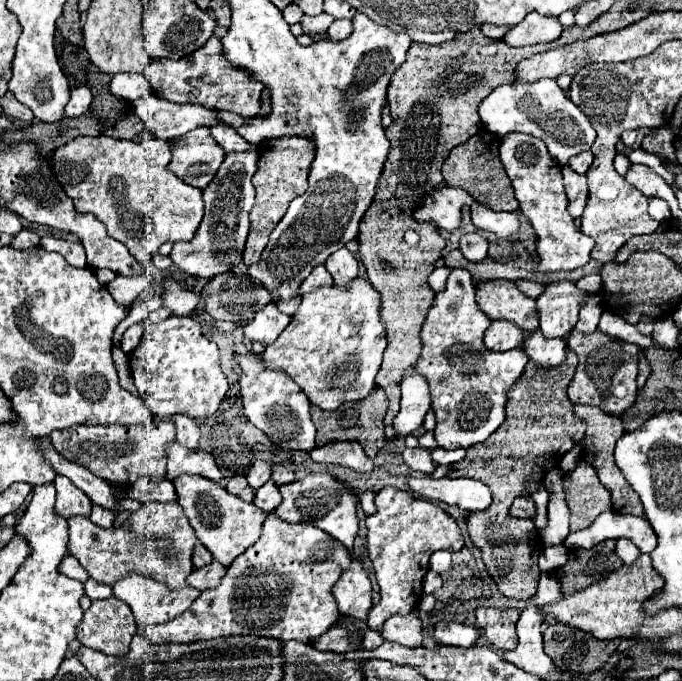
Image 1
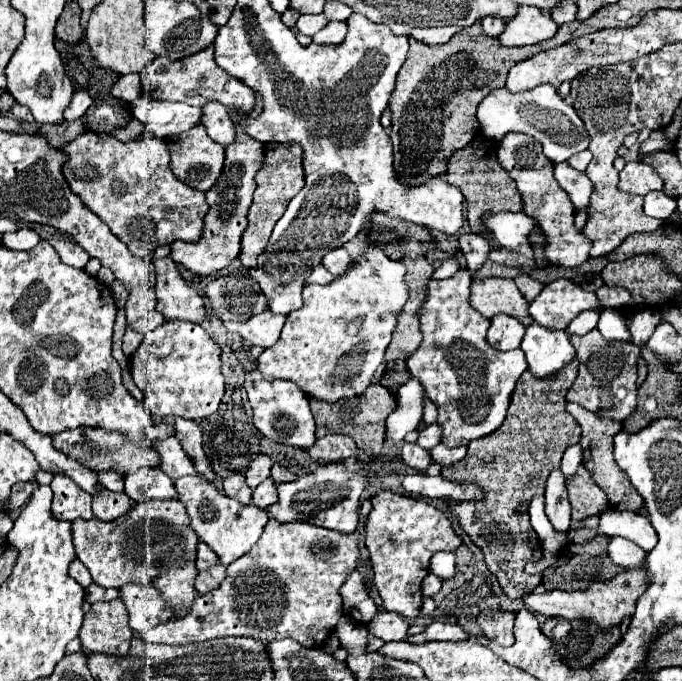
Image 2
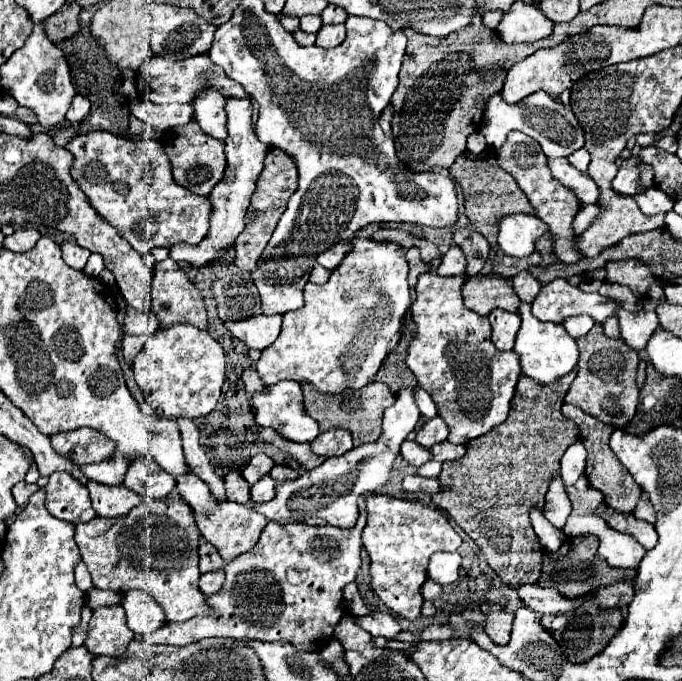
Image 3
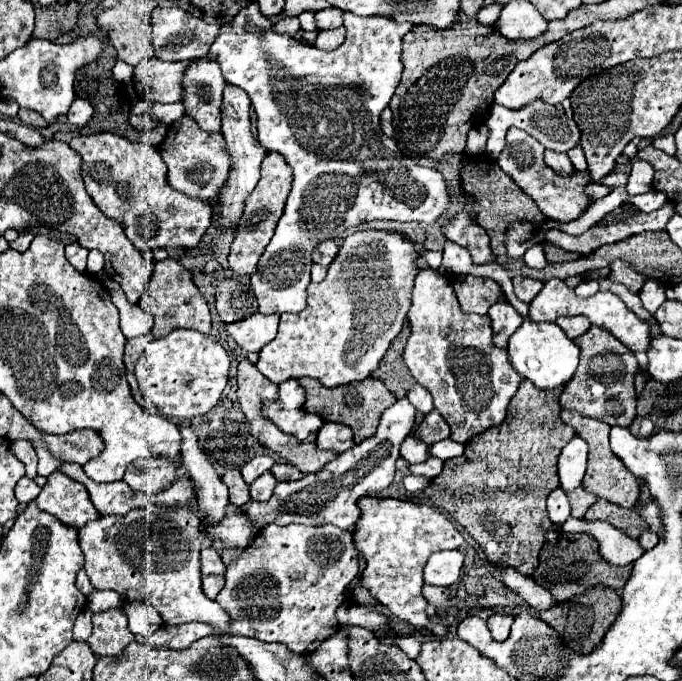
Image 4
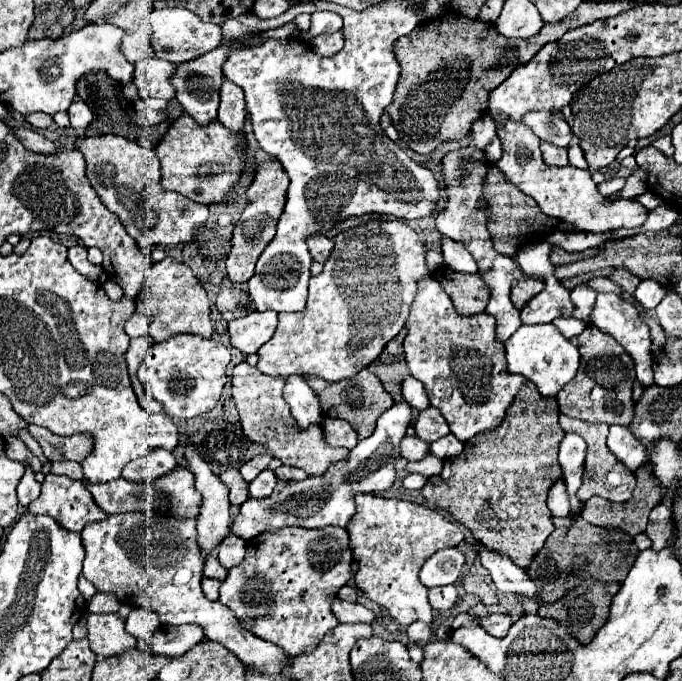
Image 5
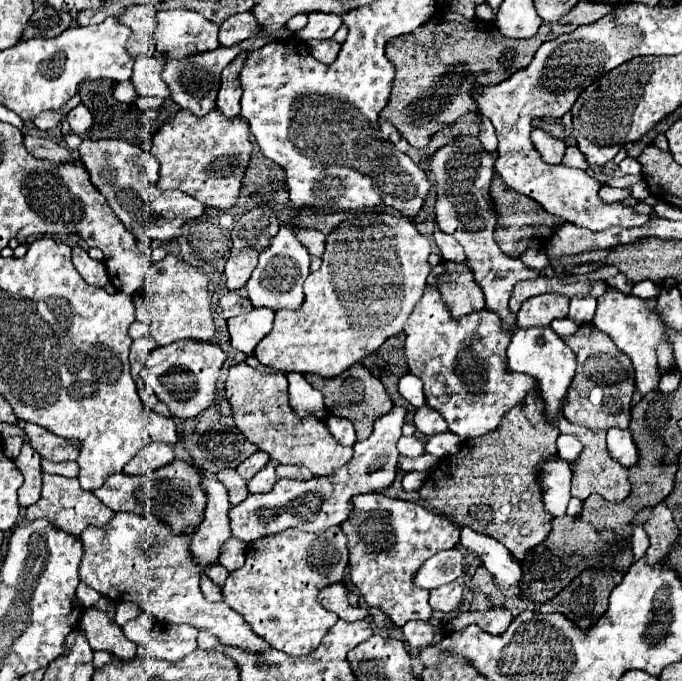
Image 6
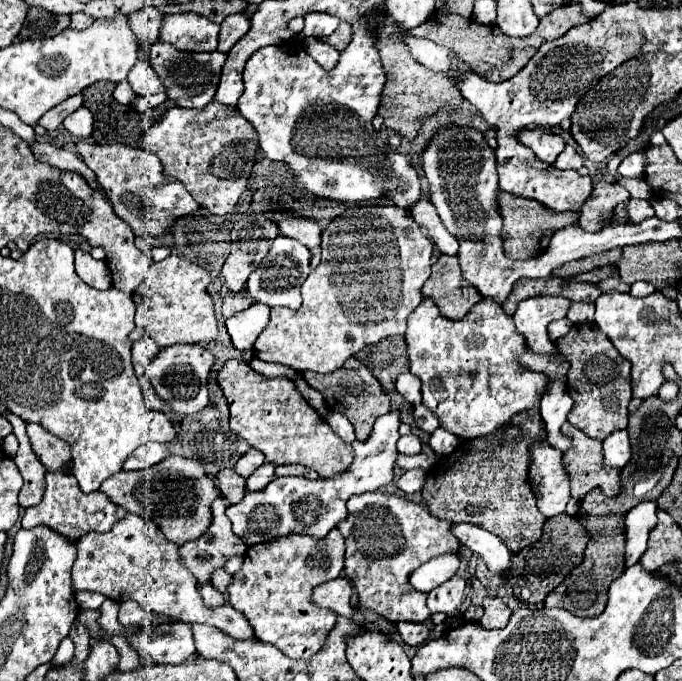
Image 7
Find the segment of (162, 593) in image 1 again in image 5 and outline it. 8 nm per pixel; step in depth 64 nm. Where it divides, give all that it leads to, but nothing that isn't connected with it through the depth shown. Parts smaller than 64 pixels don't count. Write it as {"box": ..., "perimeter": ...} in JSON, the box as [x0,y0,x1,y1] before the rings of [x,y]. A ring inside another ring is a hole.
{"box":[126,606,160,640],"perimeter":[[[140,606],[132,608],[132,614],[126,620],[126,632],[138,640],[150,640],[152,632],[160,626],[158,614],[152,610],[144,610]]]}

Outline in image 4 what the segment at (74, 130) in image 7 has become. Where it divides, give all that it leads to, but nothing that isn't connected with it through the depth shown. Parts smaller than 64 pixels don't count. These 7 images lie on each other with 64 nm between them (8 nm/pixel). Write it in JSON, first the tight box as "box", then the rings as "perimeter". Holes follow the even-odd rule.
{"box":[68,98,92,128],"perimeter":[[[76,98],[74,102],[72,102],[72,106],[70,106],[70,110],[68,110],[68,122],[72,124],[72,126],[76,126],[76,128],[82,128],[90,118],[92,118],[92,106],[86,102],[86,100],[82,100],[82,98]]]}

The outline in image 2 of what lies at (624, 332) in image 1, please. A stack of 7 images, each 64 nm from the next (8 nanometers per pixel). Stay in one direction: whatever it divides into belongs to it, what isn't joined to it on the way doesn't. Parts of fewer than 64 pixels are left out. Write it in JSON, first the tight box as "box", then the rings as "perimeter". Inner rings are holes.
{"box":[598,310,630,340],"perimeter":[[[604,310],[600,314],[598,330],[608,340],[630,340],[630,334],[626,330],[626,322],[620,310]]]}

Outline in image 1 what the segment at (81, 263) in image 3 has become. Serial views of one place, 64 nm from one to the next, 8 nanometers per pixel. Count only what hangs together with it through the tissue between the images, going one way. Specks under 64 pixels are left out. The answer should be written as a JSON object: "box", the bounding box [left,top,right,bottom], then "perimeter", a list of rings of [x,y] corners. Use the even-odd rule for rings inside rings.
{"box":[40,238,88,268],"perimeter":[[[42,238],[40,240],[40,246],[44,250],[50,250],[50,252],[58,252],[66,258],[68,264],[76,266],[76,268],[84,268],[88,266],[86,264],[86,252],[82,248],[80,242],[70,242],[70,240],[58,240],[58,238]]]}

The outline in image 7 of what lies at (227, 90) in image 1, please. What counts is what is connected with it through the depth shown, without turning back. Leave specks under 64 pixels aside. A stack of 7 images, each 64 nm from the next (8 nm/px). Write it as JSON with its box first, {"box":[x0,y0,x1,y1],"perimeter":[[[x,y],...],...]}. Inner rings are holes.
{"box":[128,58,164,96],"perimeter":[[[140,58],[134,64],[134,68],[130,70],[128,84],[132,86],[134,94],[138,94],[138,96],[150,96],[150,94],[164,92],[164,84],[160,82],[160,78],[156,76],[154,68],[144,58]]]}

